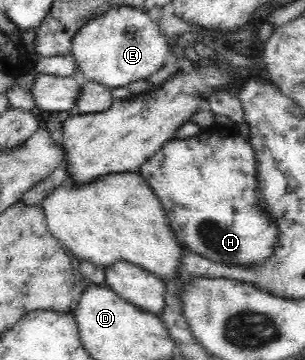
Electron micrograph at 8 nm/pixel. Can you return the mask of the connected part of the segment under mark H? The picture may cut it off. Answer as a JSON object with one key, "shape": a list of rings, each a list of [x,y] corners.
{"shape":[[[215,123],[212,126],[201,128],[197,135],[185,139],[173,138],[166,141],[162,148],[152,155],[146,162],[139,168],[140,174],[144,180],[149,183],[151,190],[155,192],[155,196],[159,198],[165,215],[167,216],[168,223],[172,229],[172,235],[175,236],[176,241],[180,245],[187,245],[195,254],[207,257],[208,260],[214,261],[216,264],[225,265],[244,265],[244,267],[254,267],[255,264],[263,264],[274,253],[274,247],[278,241],[278,226],[273,217],[270,217],[265,209],[261,208],[259,201],[261,197],[257,195],[258,187],[255,187],[255,152],[251,149],[251,144],[245,139],[240,128],[228,128],[221,124]]]}

